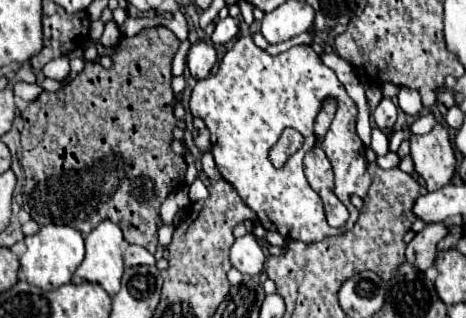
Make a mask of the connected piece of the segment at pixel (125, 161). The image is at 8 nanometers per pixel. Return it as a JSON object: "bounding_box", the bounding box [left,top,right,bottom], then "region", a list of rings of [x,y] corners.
{"bounding_box":[21,26,187,252],"region":[[[165,26],[143,28],[133,38],[123,36],[113,54],[113,68],[105,70],[101,64],[85,64],[83,72],[79,72],[71,84],[57,92],[41,92],[41,96],[21,112],[21,166],[27,176],[23,186],[25,210],[35,222],[41,226],[65,224],[87,236],[93,226],[123,212],[115,202],[129,200],[127,228],[131,230],[135,224],[135,234],[127,234],[125,240],[155,252],[159,206],[173,190],[181,188],[187,170],[185,160],[171,150],[171,130],[181,126],[173,114],[175,94],[171,88],[171,62],[179,44],[179,38]]]}

